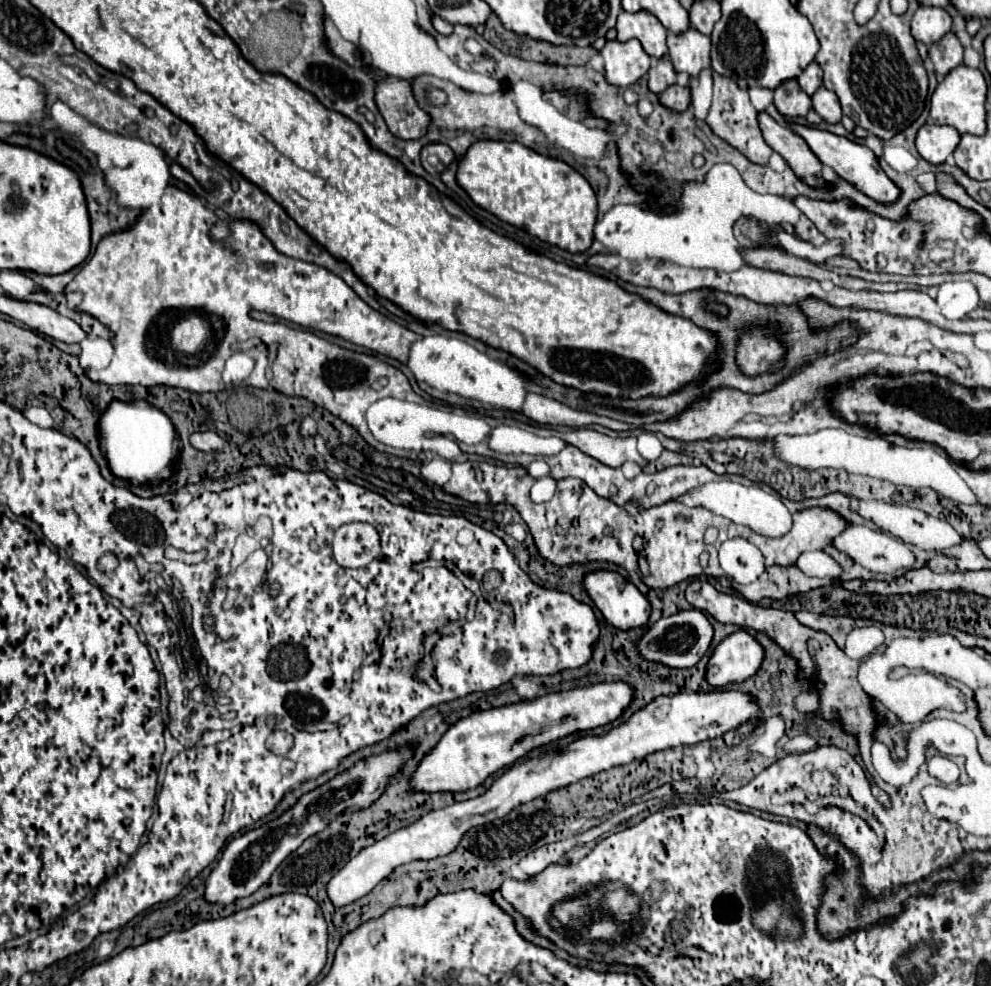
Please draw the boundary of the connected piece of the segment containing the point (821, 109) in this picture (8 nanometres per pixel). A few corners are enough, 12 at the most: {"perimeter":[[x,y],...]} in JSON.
{"perimeter":[[825,87],[813,95],[815,109],[827,123],[843,117],[837,95]]}

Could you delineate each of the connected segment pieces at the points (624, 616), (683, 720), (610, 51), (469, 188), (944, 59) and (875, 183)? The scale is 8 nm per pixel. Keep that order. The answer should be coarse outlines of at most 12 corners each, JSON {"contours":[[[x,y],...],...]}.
{"contours":[[[595,571],[583,585],[607,623],[643,627],[649,601],[619,573]],[[743,691],[661,695],[603,737],[507,769],[429,811],[329,881],[335,907],[399,865],[457,849],[515,807],[759,715]],[[637,39],[607,41],[605,79],[615,87],[637,83],[651,57]],[[479,141],[473,203],[571,253],[593,243],[595,191],[559,159]],[[953,33],[929,47],[935,73],[945,77],[963,63],[963,47]],[[791,125],[817,159],[877,203],[901,189],[875,153],[829,131]]]}

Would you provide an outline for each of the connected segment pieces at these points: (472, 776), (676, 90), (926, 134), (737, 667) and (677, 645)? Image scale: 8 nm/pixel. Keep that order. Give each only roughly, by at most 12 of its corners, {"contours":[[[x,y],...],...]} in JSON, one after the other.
{"contours":[[[625,681],[459,719],[409,781],[461,793],[561,737],[619,719]],[[667,87],[659,95],[663,107],[683,113],[691,103],[687,87]],[[923,125],[919,155],[943,165],[961,135],[947,125]],[[741,629],[715,647],[713,687],[741,683],[761,669],[763,645]],[[699,609],[663,617],[639,641],[649,661],[685,669],[713,641]]]}

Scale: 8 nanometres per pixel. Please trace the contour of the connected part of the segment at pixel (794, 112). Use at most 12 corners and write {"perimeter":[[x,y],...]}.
{"perimeter":[[795,79],[775,91],[775,107],[783,117],[805,117],[811,97]]}

